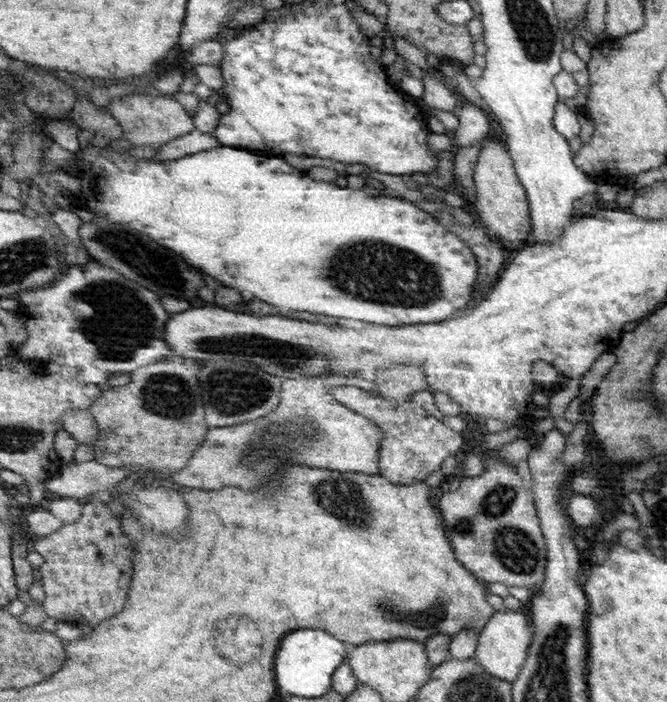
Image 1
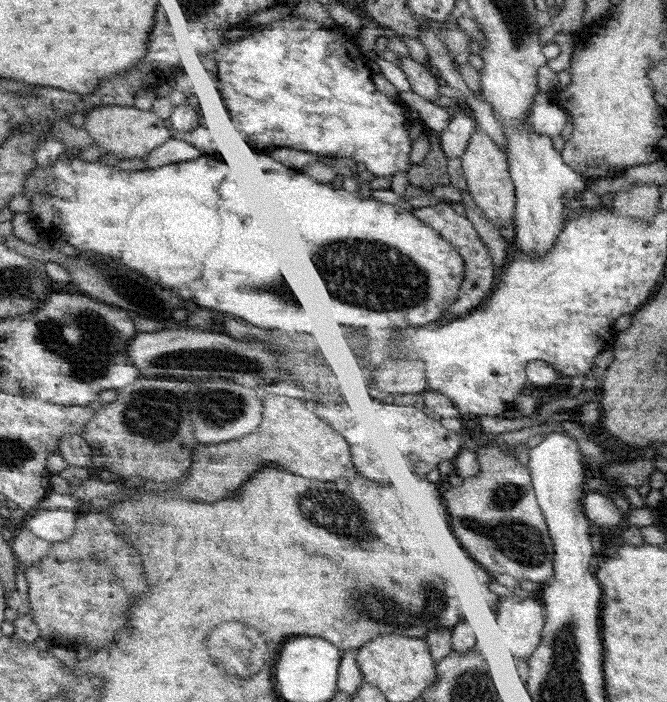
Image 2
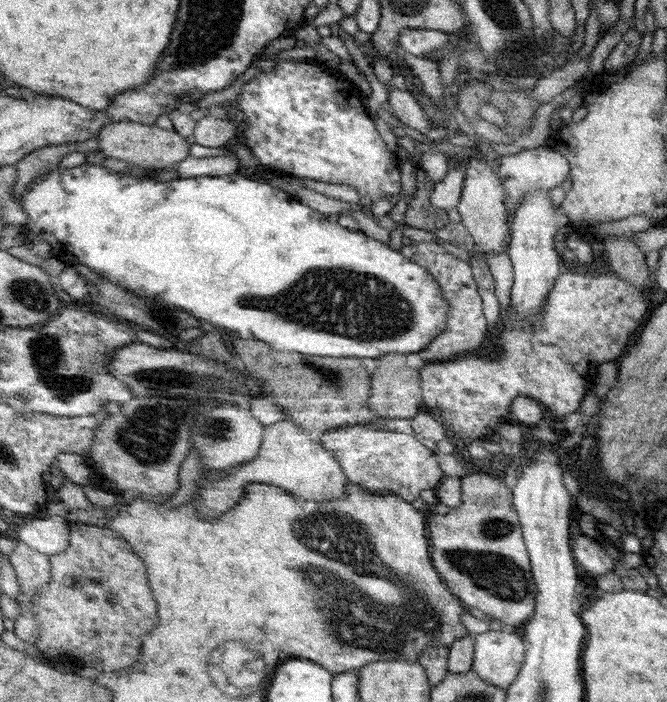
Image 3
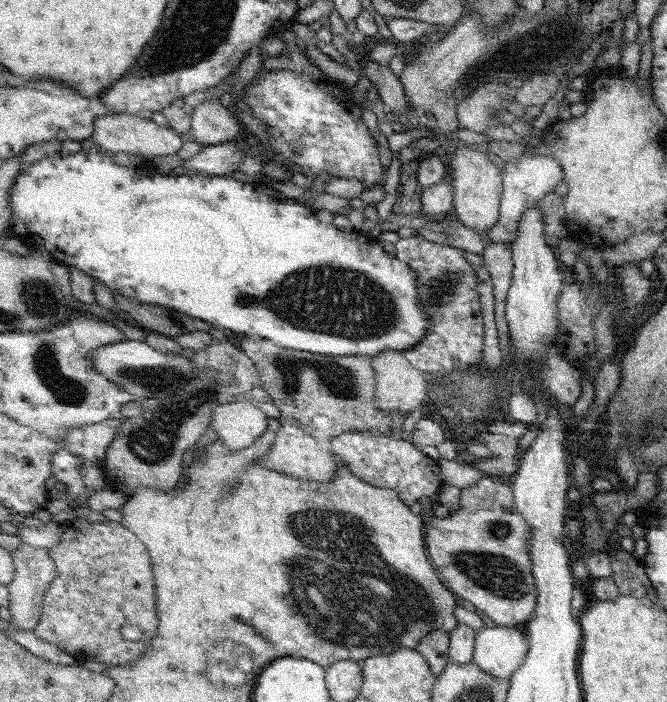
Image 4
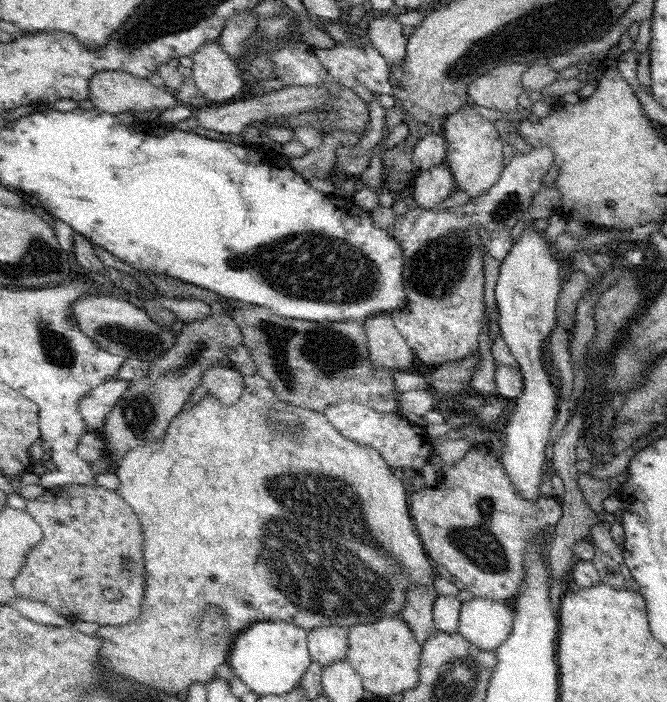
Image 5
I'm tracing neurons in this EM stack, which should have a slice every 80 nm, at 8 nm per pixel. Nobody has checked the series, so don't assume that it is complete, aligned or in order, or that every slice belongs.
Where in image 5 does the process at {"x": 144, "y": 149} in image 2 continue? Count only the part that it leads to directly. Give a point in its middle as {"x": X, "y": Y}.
{"x": 115, "y": 92}

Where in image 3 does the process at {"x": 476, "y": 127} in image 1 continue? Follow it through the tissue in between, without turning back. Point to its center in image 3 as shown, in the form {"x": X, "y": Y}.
{"x": 444, "y": 195}

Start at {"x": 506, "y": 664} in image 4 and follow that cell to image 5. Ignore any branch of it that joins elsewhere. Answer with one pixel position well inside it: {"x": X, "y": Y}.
{"x": 485, "y": 623}

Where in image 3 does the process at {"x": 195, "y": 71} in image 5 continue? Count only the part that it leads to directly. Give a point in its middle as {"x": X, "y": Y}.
{"x": 212, "y": 132}

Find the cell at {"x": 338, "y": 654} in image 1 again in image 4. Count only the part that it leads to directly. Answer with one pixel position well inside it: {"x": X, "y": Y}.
{"x": 294, "y": 692}

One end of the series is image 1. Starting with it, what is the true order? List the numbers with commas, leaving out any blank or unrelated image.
1, 2, 3, 4, 5

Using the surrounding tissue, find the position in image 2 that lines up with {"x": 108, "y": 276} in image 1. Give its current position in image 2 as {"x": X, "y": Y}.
{"x": 84, "y": 299}

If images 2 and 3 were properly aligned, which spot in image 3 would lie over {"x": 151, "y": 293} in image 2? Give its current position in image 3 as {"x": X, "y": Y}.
{"x": 162, "y": 306}

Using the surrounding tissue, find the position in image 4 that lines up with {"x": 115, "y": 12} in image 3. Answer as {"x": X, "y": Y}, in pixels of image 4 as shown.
{"x": 111, "y": 6}

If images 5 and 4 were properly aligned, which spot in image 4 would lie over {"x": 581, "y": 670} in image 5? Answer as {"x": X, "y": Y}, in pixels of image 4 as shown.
{"x": 604, "y": 688}

